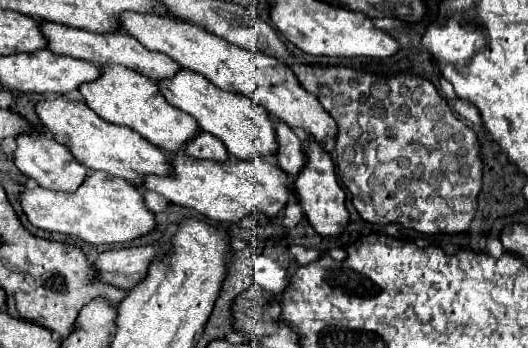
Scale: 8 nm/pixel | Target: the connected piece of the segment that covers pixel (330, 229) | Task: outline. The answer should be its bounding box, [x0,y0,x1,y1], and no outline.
[295,138,349,238]

